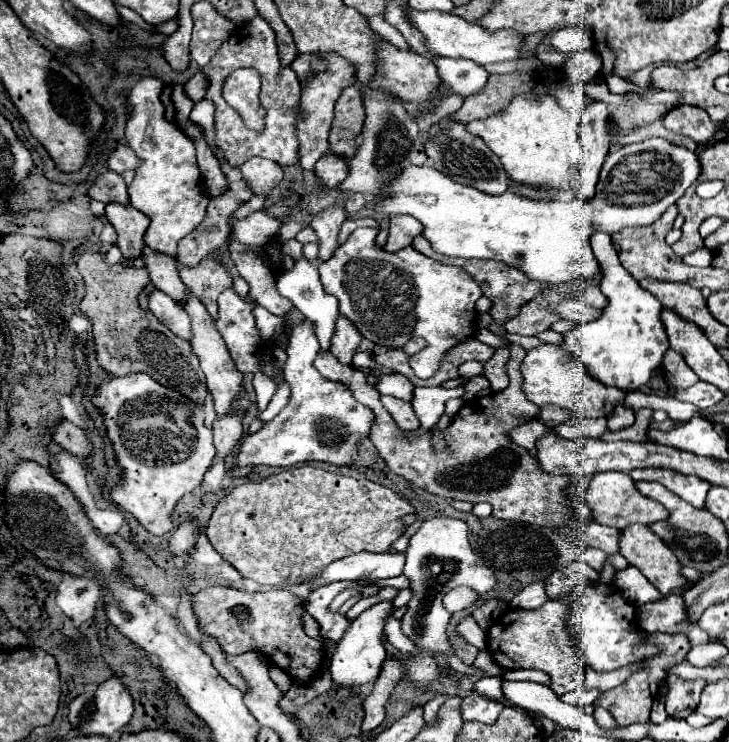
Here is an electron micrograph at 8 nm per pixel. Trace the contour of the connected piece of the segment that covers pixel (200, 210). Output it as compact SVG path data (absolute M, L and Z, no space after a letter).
M145 76L135 84L129 96L133 116L127 124L125 140L135 150L141 164L137 166L137 174L127 192L131 204L151 220L143 236L145 244L155 252L177 258L179 240L189 236L203 222L211 196L201 186L193 142L165 118L165 108L159 100L161 88L163 82L157 76Z

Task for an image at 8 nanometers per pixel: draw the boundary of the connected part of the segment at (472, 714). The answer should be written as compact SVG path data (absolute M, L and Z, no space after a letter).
M465 696L461 700L459 710L461 710L463 720L477 720L477 722L483 722L483 724L493 724L503 706L505 704L497 704L497 702L491 702L491 700Z

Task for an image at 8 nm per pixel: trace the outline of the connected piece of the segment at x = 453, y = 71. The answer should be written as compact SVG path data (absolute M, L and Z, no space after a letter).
M427 56L427 58L431 58L437 64L437 72L441 80L451 86L451 92L457 92L461 96L479 92L489 78L489 72L483 66L471 64L471 60L453 60L437 56Z

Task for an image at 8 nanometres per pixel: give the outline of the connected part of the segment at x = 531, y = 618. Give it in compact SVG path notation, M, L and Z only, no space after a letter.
M547 600L535 610L511 608L491 622L487 632L487 650L505 670L535 668L547 672L551 678L549 688L557 696L577 690L583 684L583 668L577 664L577 652L573 652L573 640L569 640L569 632L563 632L565 628L561 628L561 616L565 616L565 602L561 600Z

